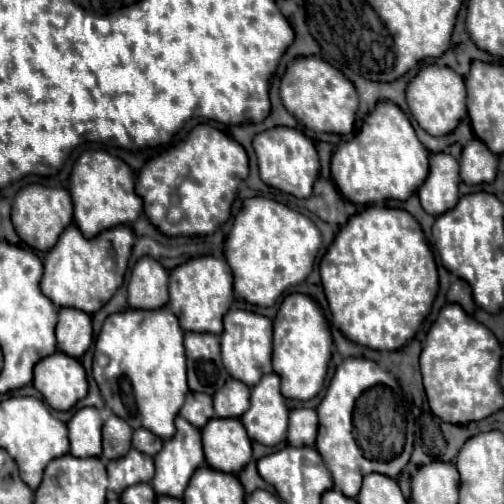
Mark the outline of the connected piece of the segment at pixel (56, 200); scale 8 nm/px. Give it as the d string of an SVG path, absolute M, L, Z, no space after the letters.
M30 185L22 189L14 199L12 223L16 227L16 233L28 247L38 251L48 251L56 245L56 239L60 237L64 227L72 223L72 199L68 191L64 189L46 187L46 185Z

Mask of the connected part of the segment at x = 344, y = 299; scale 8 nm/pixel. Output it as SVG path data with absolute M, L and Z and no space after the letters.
M366 207L338 231L320 261L332 323L354 343L394 351L404 347L428 315L438 293L434 255L418 221L404 209Z

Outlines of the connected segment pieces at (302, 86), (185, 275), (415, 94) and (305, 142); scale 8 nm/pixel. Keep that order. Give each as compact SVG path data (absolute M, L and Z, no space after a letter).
M298 57L286 69L280 83L280 97L284 107L308 129L346 135L354 129L358 109L358 95L350 79L320 57Z
M210 255L190 259L170 271L170 301L168 309L180 319L184 331L214 333L222 331L222 317L232 301L232 271L224 259Z
M440 65L422 67L418 71L418 75L408 83L406 101L408 101L412 117L418 121L418 125L426 133L446 135L446 133L454 131L458 127L460 119L466 115L464 79L456 71L452 71L450 67L440 67Z
M274 127L268 131L262 131L254 137L254 151L258 157L258 167L260 167L260 179L270 185L276 187L284 193L290 193L298 199L308 197L312 193L312 185L318 177L318 153L314 143L298 129L290 129L290 127Z

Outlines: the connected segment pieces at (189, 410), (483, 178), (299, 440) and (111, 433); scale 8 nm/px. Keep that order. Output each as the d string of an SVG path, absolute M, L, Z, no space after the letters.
M188 393L186 401L180 409L180 415L188 419L194 427L204 427L208 419L214 417L214 407L212 407L212 397L204 393Z
M472 139L462 149L460 177L468 185L490 183L496 177L496 163L498 163L498 157L492 151L488 151L488 147L484 147L480 139Z
M292 409L290 411L290 421L288 421L288 443L294 447L302 445L314 445L316 441L316 431L318 431L318 419L314 409Z
M110 415L108 421L102 427L102 443L104 443L104 457L106 459L116 459L116 453L110 447L110 441L118 439L126 449L130 447L130 439L132 439L132 427L128 427L128 423L124 423L124 419Z

